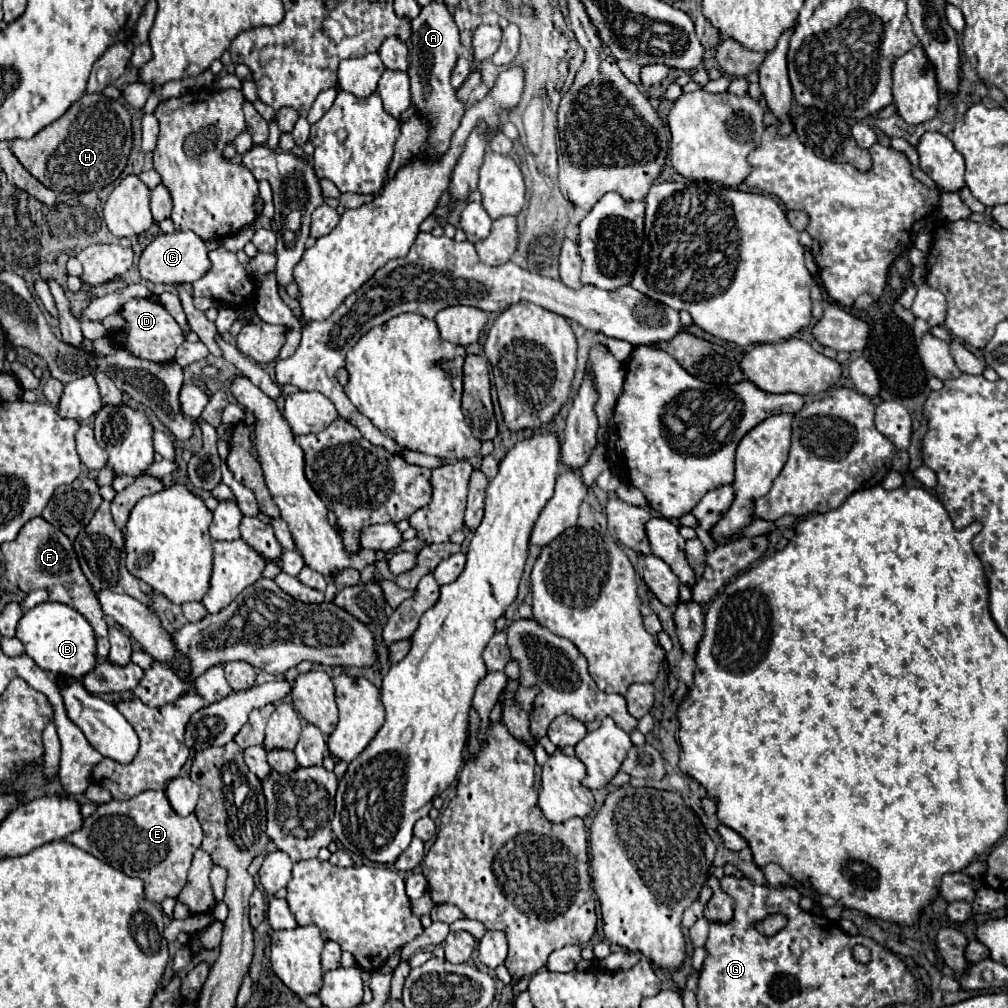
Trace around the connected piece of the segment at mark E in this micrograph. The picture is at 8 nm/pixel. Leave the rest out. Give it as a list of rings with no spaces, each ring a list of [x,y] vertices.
[[[144,791],[126,801],[98,805],[98,811],[84,819],[82,829],[68,835],[66,841],[126,875],[142,879],[148,899],[160,903],[166,897],[178,897],[186,885],[192,855],[202,843],[202,825],[194,813],[188,817],[176,815],[164,791]]]

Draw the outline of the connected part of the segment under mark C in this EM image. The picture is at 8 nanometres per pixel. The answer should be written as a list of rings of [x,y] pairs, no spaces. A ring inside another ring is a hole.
[[[176,231],[172,235],[158,235],[142,253],[138,269],[142,279],[150,283],[194,283],[210,269],[208,247],[194,231]]]

